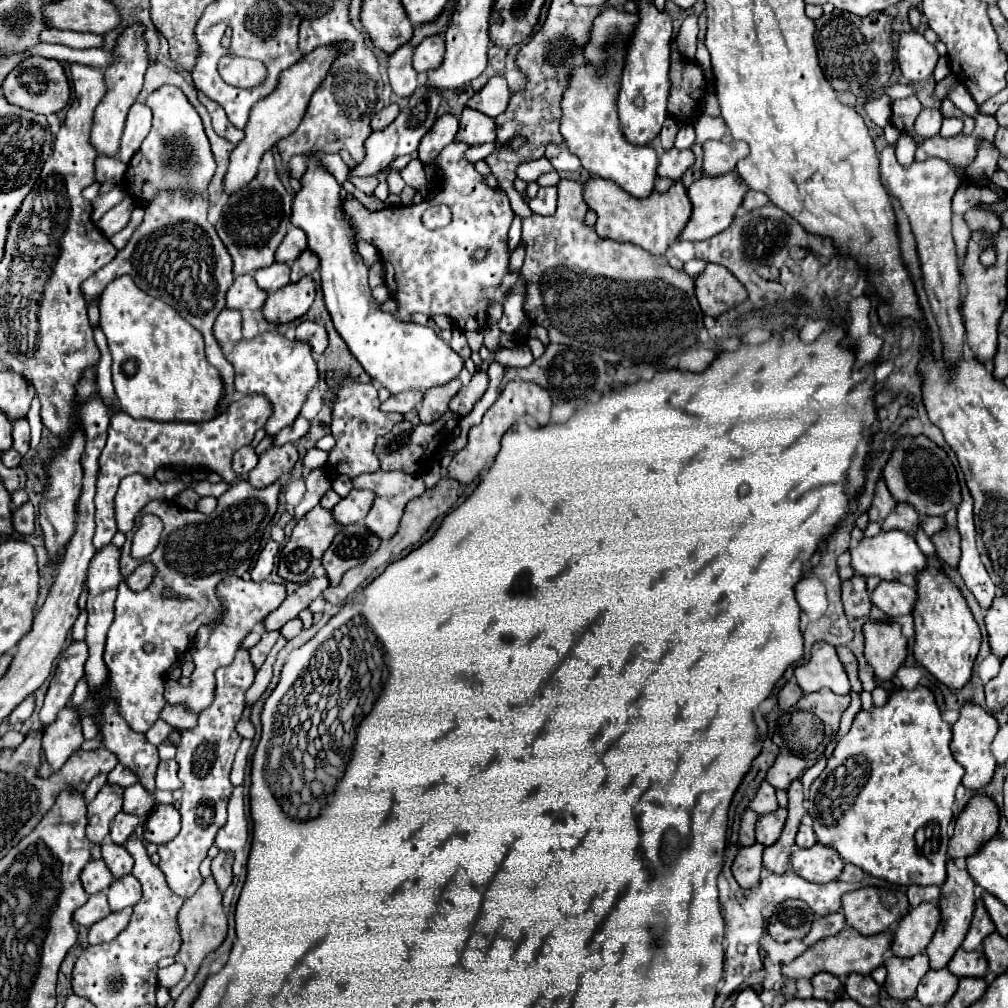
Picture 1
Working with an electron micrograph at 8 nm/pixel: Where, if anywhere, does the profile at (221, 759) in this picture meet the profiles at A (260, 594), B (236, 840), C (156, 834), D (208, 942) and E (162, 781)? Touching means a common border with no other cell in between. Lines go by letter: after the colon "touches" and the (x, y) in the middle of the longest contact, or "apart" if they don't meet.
A: touches (215, 680)
B: touches (226, 815)
C: touches (180, 827)
D: touches (196, 891)
E: touches (177, 772)

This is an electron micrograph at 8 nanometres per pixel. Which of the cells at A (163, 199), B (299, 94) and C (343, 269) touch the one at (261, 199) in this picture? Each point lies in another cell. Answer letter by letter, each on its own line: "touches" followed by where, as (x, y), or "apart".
A: touches (225, 248)
B: touches (255, 174)
C: touches (291, 212)

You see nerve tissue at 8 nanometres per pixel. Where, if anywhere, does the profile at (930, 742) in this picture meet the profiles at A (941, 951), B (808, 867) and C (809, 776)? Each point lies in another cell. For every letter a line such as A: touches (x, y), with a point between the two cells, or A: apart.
A: touches (945, 875)
B: touches (833, 849)
C: touches (818, 775)

